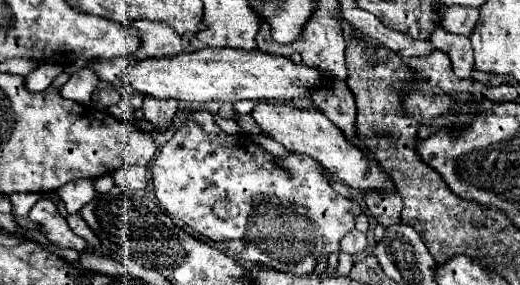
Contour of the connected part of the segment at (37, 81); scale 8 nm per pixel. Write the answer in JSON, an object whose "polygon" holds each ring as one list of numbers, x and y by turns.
{"polygon":[[39,64,39,68,35,72,31,72,25,80,27,80,27,86,33,90,33,92,41,92,43,88,49,88,53,78,57,74,63,72,63,66,61,64]]}

